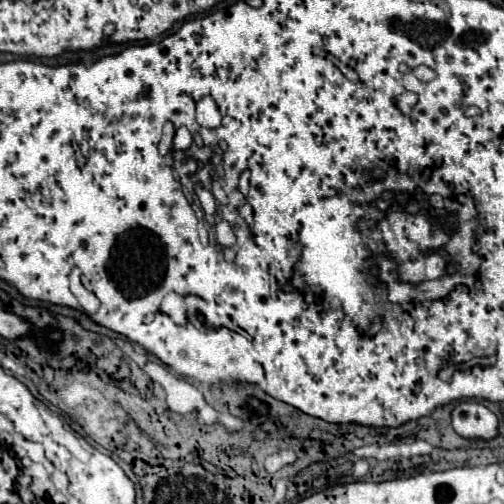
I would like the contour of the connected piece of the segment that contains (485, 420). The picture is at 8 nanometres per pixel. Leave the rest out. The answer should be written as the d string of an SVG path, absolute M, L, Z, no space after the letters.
M461 402L455 406L453 428L461 438L469 440L493 440L497 436L499 420L481 402Z

